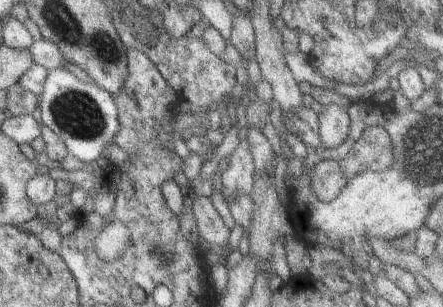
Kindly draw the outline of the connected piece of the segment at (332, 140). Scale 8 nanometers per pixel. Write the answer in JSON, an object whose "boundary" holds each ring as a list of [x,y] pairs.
{"boundary":[[[331,104],[324,106],[319,114],[319,138],[327,149],[341,144],[349,134],[351,118],[348,106]]]}

